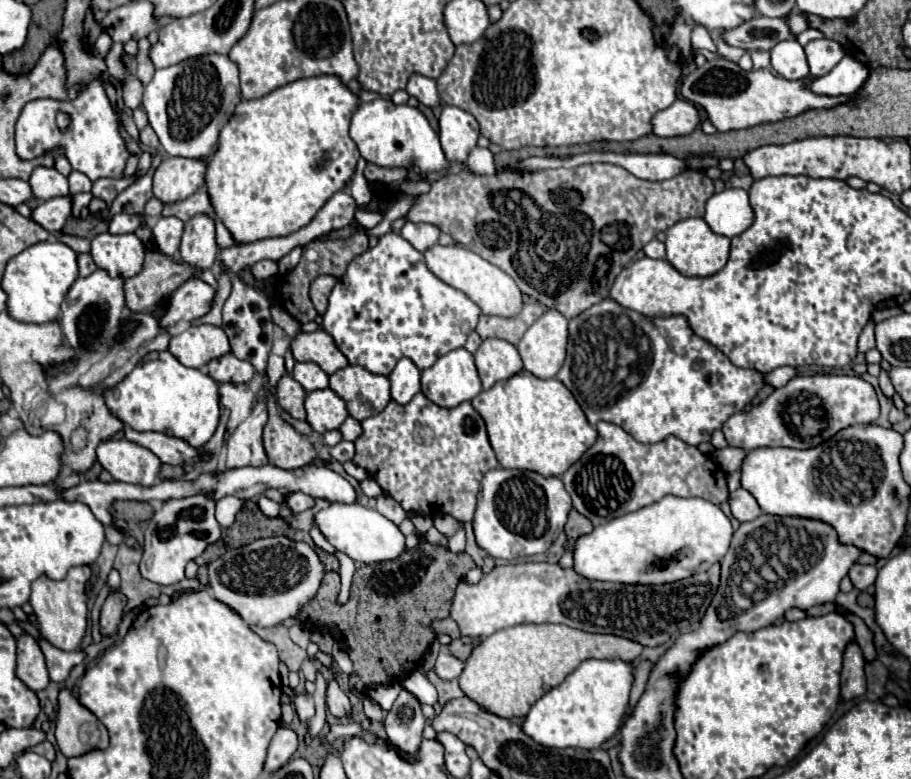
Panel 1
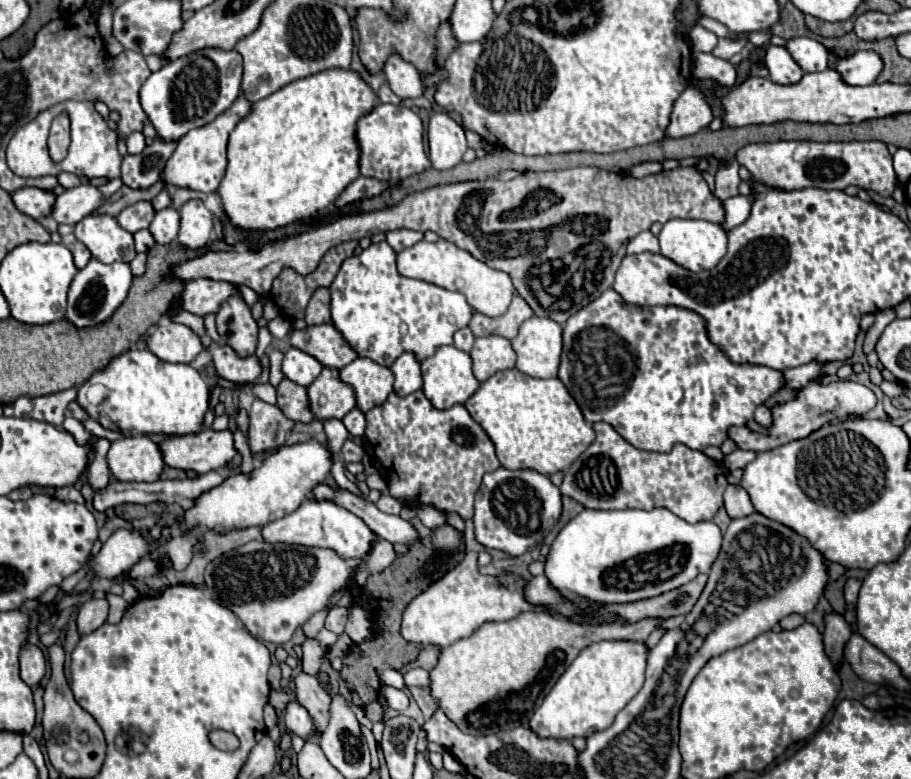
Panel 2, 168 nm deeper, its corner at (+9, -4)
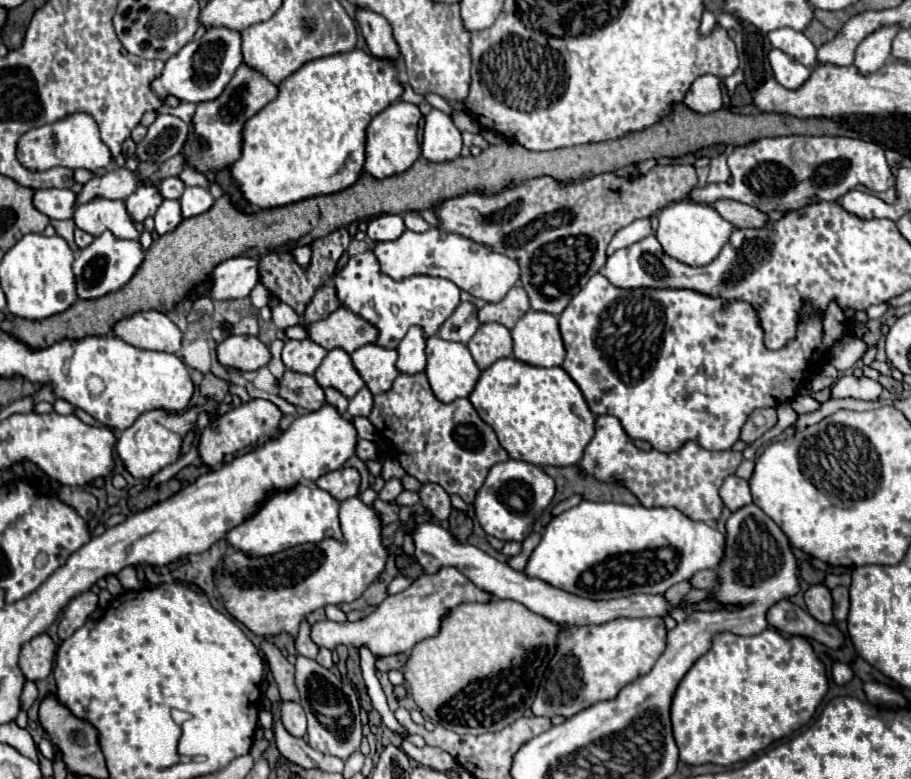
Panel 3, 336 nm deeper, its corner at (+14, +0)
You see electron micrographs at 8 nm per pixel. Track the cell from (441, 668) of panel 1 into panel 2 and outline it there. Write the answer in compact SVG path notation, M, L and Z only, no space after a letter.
M413 668L413 670L405 672L403 678L405 678L407 686L429 686L431 684L429 672L425 668Z

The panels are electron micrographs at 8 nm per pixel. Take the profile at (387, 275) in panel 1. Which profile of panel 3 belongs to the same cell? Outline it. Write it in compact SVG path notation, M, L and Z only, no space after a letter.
M368 250L364 254L352 256L348 264L334 276L340 304L360 314L364 320L380 330L376 344L384 348L398 348L398 342L406 336L410 326L422 326L424 336L438 332L442 322L460 304L460 288L446 278L432 276L410 276L406 280L392 280L384 276L378 268L378 260Z

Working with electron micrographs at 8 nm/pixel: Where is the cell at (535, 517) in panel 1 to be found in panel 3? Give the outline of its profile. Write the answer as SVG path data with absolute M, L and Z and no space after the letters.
M508 460L496 464L490 470L484 486L476 494L474 512L488 536L522 542L532 532L532 524L536 516L540 516L550 506L552 496L554 496L554 480L548 474L544 474L534 464Z

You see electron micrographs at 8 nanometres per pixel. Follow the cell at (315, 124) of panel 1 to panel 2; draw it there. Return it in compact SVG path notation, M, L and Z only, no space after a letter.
M339 68L323 70L323 72L311 74L307 78L295 80L295 82L283 86L281 90L273 92L271 96L259 100L257 104L253 104L249 114L243 120L239 120L239 124L231 130L229 144L227 144L227 170L225 170L225 176L223 176L223 180L219 184L219 190L217 190L229 222L235 228L241 228L245 232L251 232L251 230L253 232L257 232L257 230L265 232L265 230L275 230L275 228L281 228L281 226L289 226L289 224L299 222L299 220L307 220L307 218L331 208L335 198L359 176L359 146L357 146L357 140L355 140L355 122L363 114L367 114L375 104L377 104L375 92L359 78L359 74L351 72L351 70L339 70Z

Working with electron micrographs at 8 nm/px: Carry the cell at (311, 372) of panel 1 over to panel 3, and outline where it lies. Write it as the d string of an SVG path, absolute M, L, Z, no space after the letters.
M310 338L286 340L286 346L282 350L282 362L286 364L288 370L302 372L302 374L314 374L326 354L328 350L324 350L320 344L312 342Z

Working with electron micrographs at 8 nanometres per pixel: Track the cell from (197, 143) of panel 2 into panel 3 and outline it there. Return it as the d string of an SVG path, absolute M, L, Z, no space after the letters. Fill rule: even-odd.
M242 62L238 66L234 78L230 80L230 84L224 88L222 96L198 104L196 114L194 114L192 136L200 136L200 144L196 144L194 138L190 138L186 142L186 146L182 148L184 154L188 156L188 166L196 166L202 172L208 172L208 170L216 172L220 168L232 166L242 156L242 128L244 128L246 120L250 120L250 116L254 116L258 110L262 110L276 96L278 96L276 84L272 84L258 70L254 70ZM204 142L208 142L208 146L210 146L208 150L204 148Z

